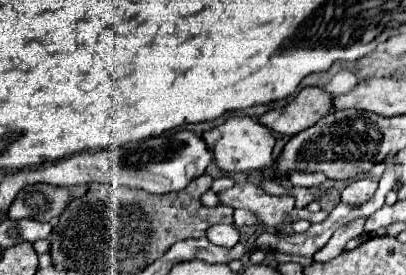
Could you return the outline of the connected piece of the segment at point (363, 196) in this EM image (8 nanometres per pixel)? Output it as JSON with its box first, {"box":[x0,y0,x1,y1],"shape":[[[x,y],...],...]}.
{"box":[341,178,377,204],"shape":[[[359,178],[355,182],[351,182],[343,194],[341,194],[341,202],[347,202],[347,204],[363,204],[367,202],[377,190],[377,182],[371,180],[371,178]]]}

